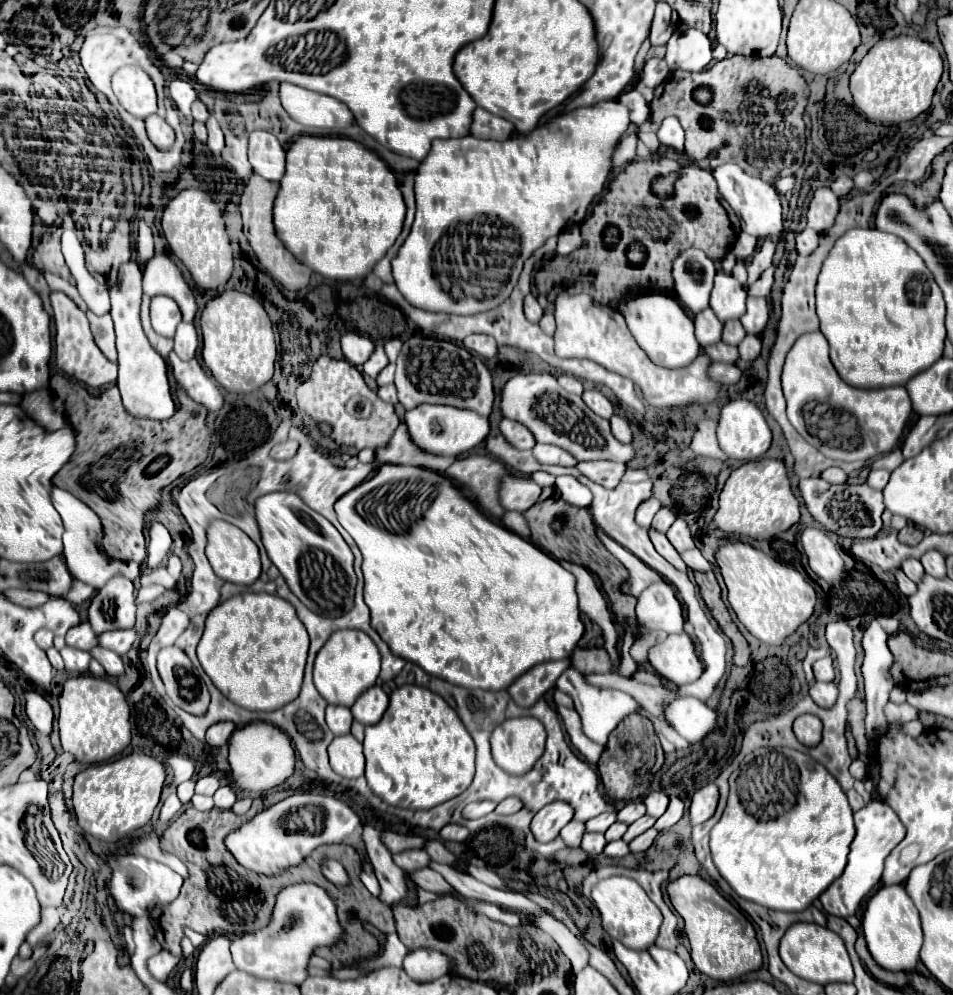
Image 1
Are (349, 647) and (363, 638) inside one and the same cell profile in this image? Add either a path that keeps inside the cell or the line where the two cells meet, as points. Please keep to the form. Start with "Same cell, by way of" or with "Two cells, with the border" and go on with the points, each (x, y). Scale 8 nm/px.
Same cell, by way of (358, 648)

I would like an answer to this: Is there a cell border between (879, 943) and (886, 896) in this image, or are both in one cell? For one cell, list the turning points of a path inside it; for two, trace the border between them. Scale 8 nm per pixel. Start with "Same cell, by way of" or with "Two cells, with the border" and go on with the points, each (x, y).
Same cell, by way of (874, 941)

